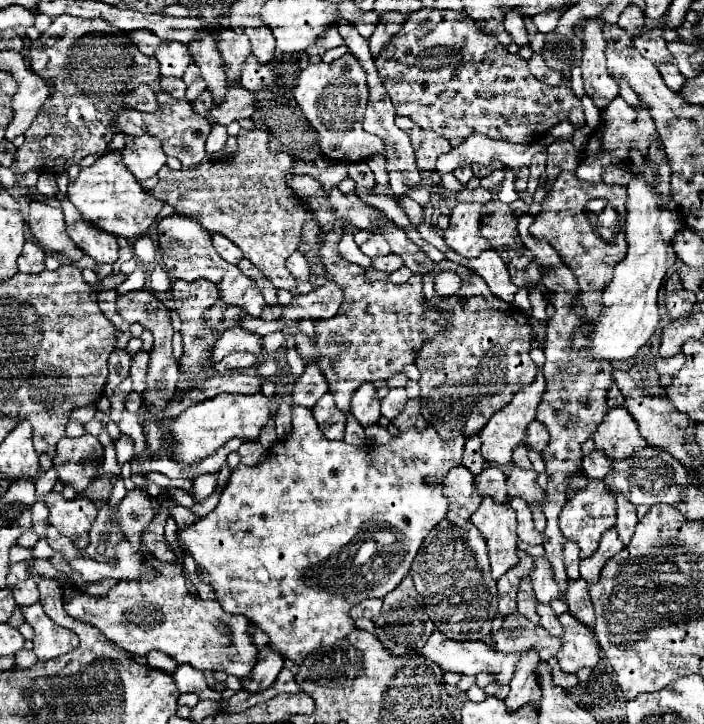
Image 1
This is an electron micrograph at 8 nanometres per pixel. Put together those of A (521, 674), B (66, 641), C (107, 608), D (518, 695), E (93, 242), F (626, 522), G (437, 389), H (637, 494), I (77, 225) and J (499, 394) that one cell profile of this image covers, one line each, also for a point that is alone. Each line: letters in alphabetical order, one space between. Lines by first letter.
A D
B
C
E I
F
G J
H

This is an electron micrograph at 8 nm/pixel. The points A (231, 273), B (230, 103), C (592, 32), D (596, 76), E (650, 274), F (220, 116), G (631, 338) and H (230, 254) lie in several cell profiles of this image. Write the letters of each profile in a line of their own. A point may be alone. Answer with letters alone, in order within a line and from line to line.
A
B F
C D
E G
H

